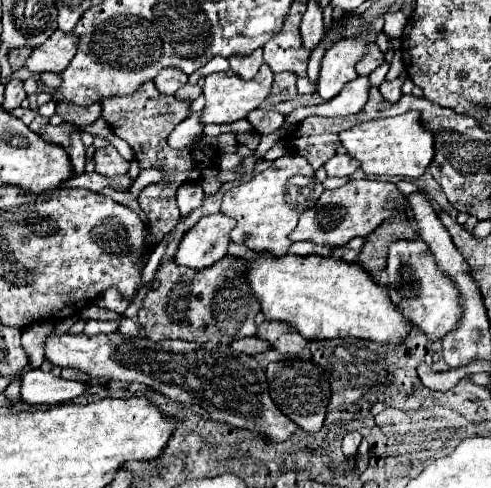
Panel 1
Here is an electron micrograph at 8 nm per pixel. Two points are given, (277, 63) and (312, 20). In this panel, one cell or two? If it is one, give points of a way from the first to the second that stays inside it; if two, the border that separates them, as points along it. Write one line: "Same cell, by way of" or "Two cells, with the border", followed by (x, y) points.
Two cells, with the border (307, 4), (305, 14), (303, 15), (300, 24), (300, 34), (303, 47), (308, 52), (311, 53)

